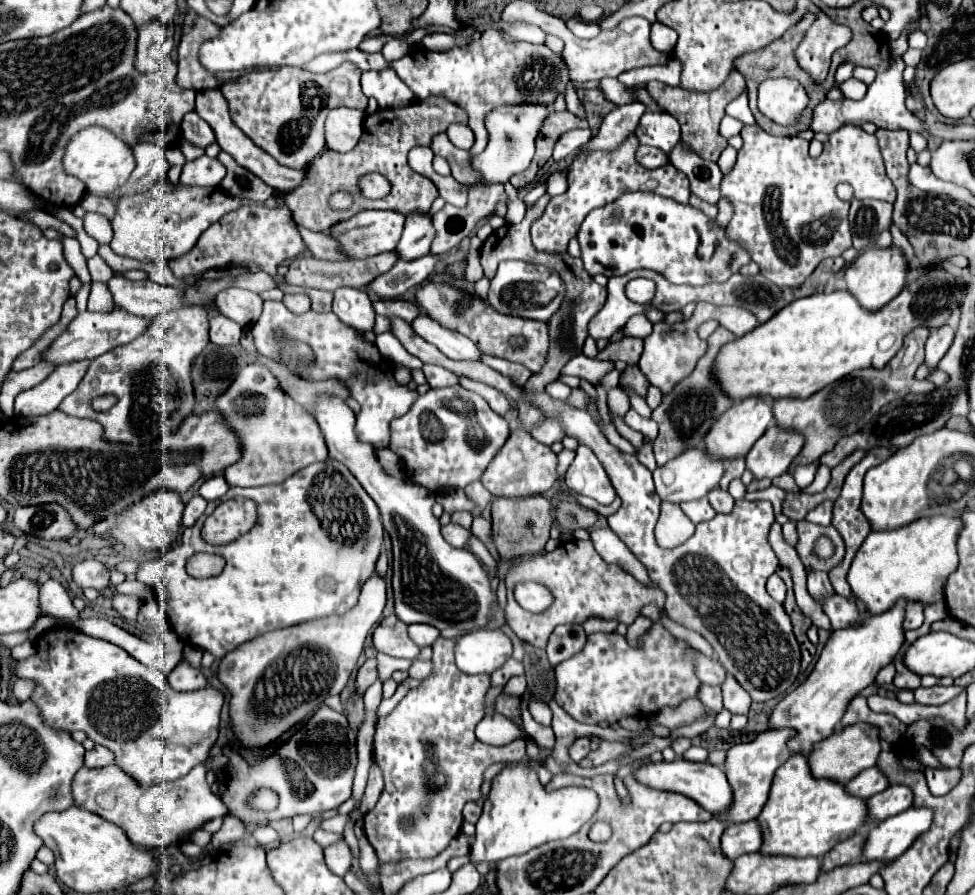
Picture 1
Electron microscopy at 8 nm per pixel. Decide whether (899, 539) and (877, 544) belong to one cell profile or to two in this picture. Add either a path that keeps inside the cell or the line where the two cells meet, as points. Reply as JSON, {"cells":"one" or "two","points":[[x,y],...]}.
{"cells":"one","points":[[887,539]]}

